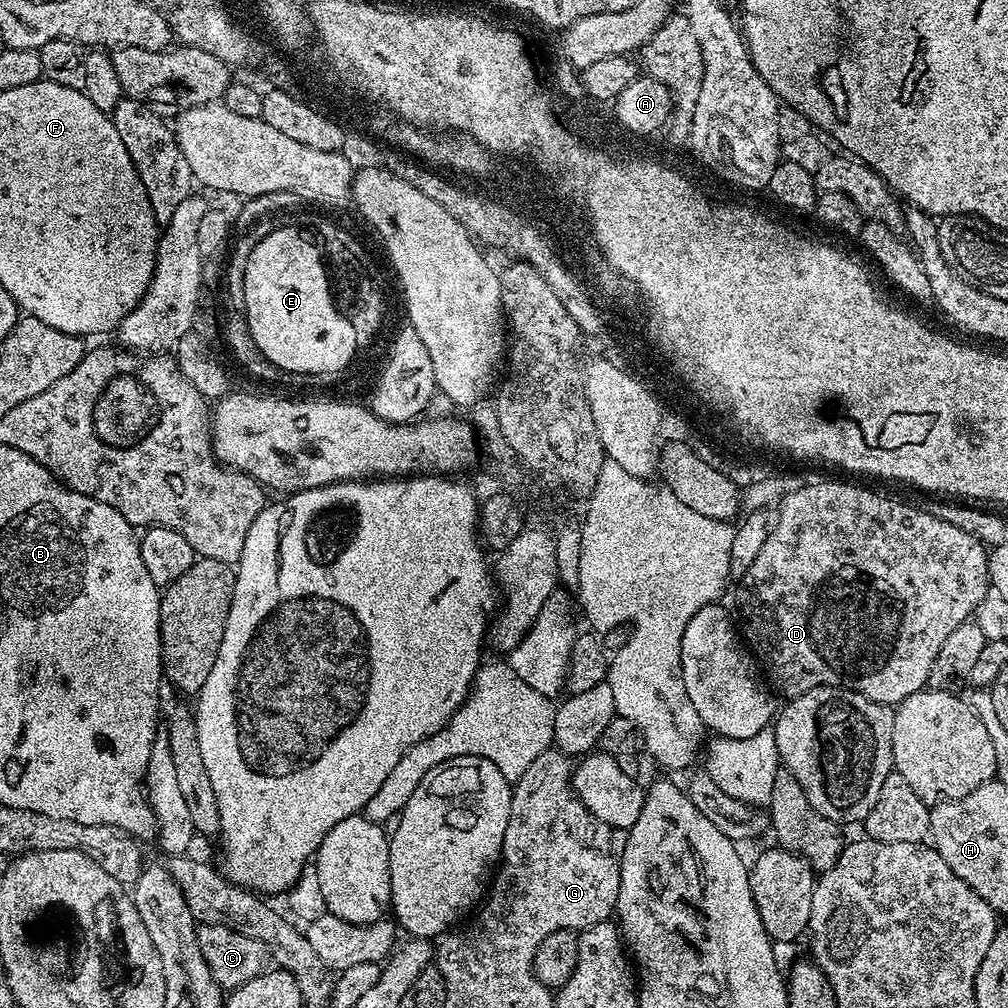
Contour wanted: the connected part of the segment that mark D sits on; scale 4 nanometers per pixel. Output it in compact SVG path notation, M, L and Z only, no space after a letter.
M820 480L817 484L806 482L798 490L786 494L778 501L774 519L768 529L766 543L758 558L750 565L750 570L739 577L740 593L736 600L740 603L738 632L749 652L752 653L767 683L784 698L801 696L815 688L848 688L851 692L870 698L875 704L895 706L902 703L910 694L925 691L930 670L934 670L934 658L946 643L946 638L958 630L958 626L969 623L974 613L990 595L988 582L989 549L976 537L952 526L950 522L936 517L931 510L915 508L900 500L891 500L880 492L871 492L860 484L847 484L844 480Z

